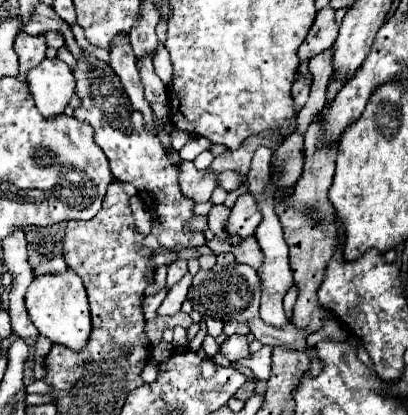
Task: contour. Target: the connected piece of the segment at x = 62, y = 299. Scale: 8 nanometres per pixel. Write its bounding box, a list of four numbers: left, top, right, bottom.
[26,270,92,350]

